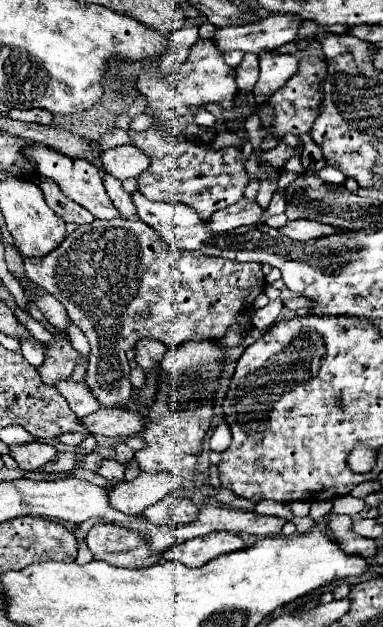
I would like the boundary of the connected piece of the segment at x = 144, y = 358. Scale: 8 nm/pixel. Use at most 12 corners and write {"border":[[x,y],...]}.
{"border":[[153,338],[135,344],[135,360],[145,372],[155,370],[167,346]]}

